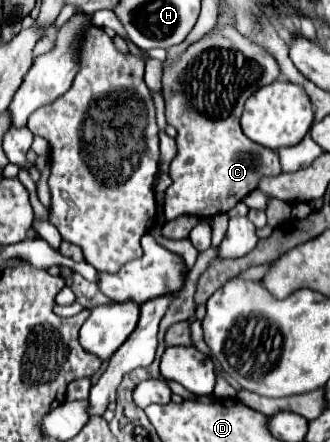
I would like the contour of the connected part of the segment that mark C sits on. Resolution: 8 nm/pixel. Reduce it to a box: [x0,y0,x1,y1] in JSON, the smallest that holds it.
[163,27,281,221]

